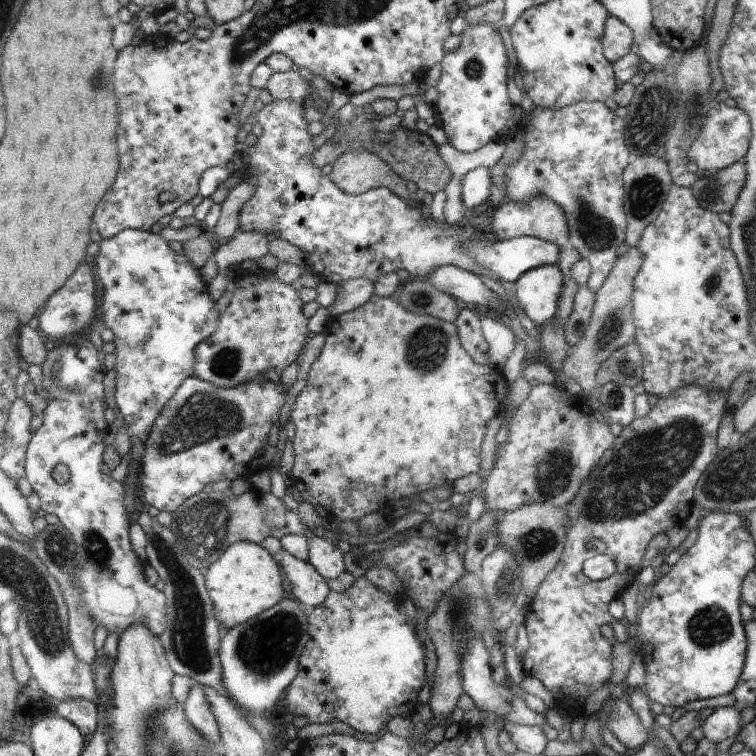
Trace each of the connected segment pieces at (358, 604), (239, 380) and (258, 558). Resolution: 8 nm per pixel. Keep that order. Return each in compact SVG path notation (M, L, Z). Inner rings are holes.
M366 576L342 592L331 590L326 602L311 612L311 642L300 656L299 674L288 687L283 702L283 713L303 716L308 723L339 721L356 728L358 732L378 737L388 722L396 716L411 718L418 710L418 692L426 685L426 668L422 644L416 638L414 624L406 624L404 610L392 602L394 596L386 596L377 586L372 586Z
M258 269L252 274L240 274L228 306L220 314L220 328L196 347L196 378L220 388L236 388L256 380L266 370L279 367L279 373L290 366L302 352L308 318L304 316L298 292L278 282L271 272Z
M240 541L228 547L224 554L203 573L206 588L214 606L214 616L223 630L244 624L282 600L282 576L270 552L256 543Z

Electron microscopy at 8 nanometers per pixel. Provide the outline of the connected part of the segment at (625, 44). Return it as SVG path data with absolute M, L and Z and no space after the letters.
M615 16L607 19L607 31L603 36L603 54L608 61L616 62L630 52L632 30Z

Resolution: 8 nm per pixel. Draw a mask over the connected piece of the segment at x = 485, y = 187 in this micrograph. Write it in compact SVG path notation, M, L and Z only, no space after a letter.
M484 166L470 170L462 178L462 202L470 213L486 202L490 202L490 170Z

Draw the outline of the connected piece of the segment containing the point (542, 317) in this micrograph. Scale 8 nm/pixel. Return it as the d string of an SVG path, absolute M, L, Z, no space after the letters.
M556 264L528 271L515 282L516 298L535 328L553 320L564 288L564 274Z

